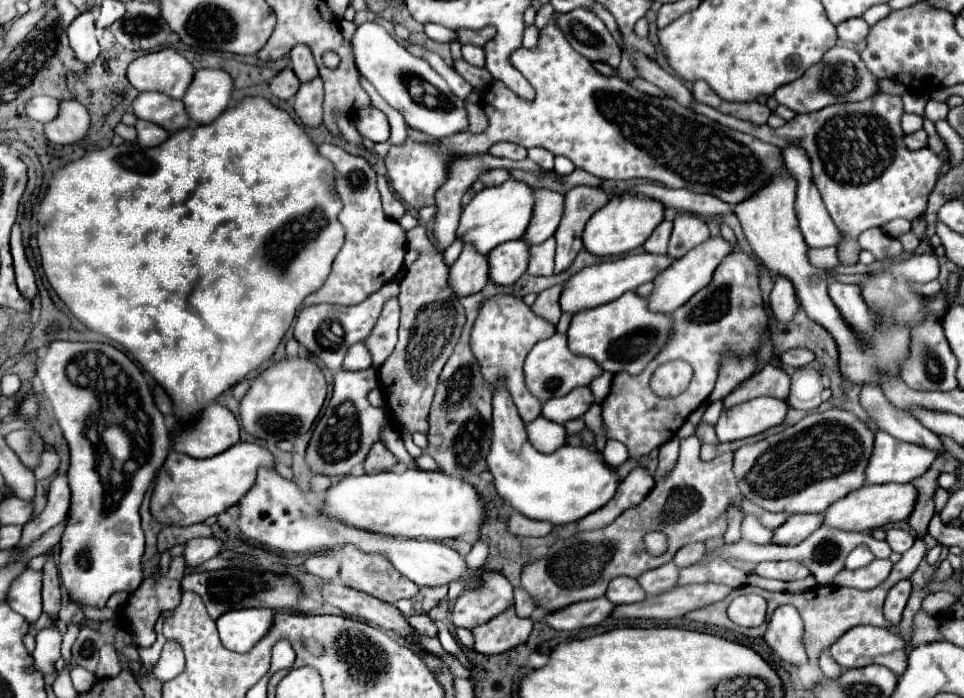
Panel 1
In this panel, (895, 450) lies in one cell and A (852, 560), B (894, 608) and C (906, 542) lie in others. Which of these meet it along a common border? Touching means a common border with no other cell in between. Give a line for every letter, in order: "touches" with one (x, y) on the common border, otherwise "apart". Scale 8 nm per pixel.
A: apart
B: apart
C: apart

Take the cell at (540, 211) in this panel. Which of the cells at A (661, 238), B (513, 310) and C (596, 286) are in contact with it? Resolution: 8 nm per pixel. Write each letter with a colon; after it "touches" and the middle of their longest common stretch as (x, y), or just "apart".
A: apart
B: apart
C: apart

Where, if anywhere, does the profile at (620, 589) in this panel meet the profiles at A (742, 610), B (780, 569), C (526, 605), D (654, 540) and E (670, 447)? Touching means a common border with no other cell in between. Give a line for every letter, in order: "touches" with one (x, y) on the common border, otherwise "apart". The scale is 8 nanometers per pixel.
A: apart
B: apart
C: apart
D: apart
E: apart

